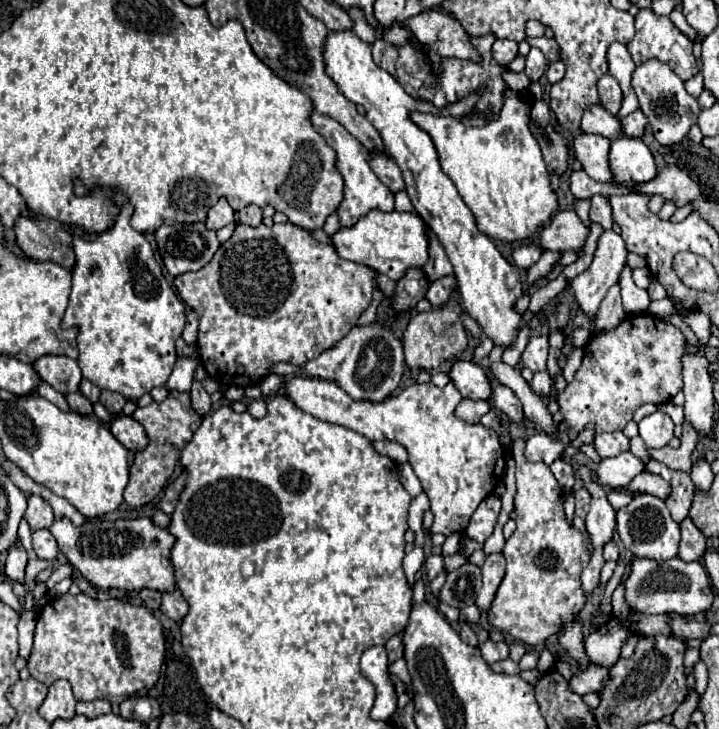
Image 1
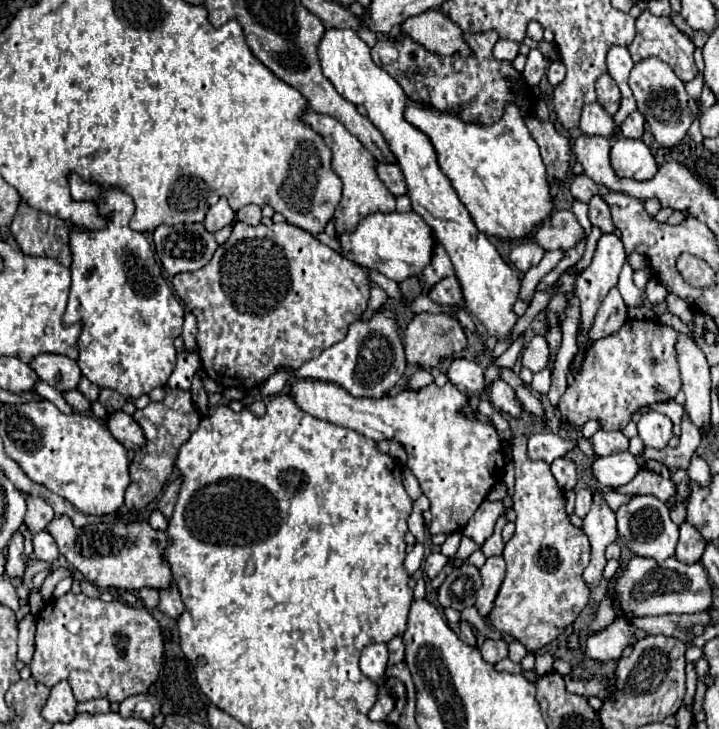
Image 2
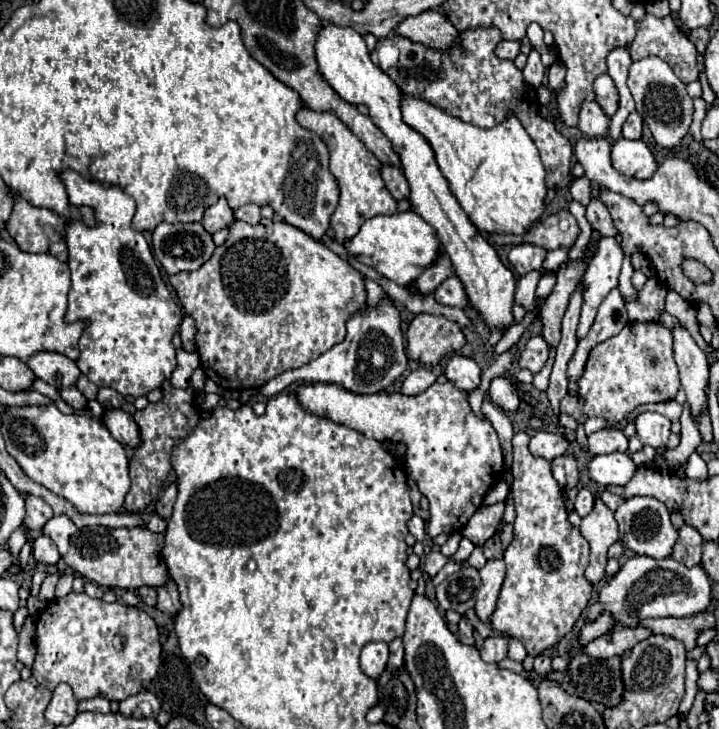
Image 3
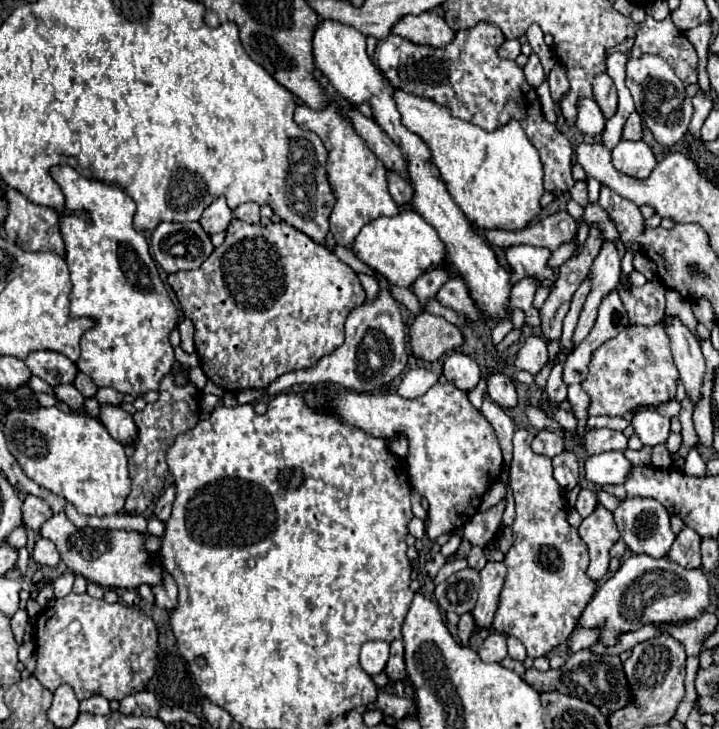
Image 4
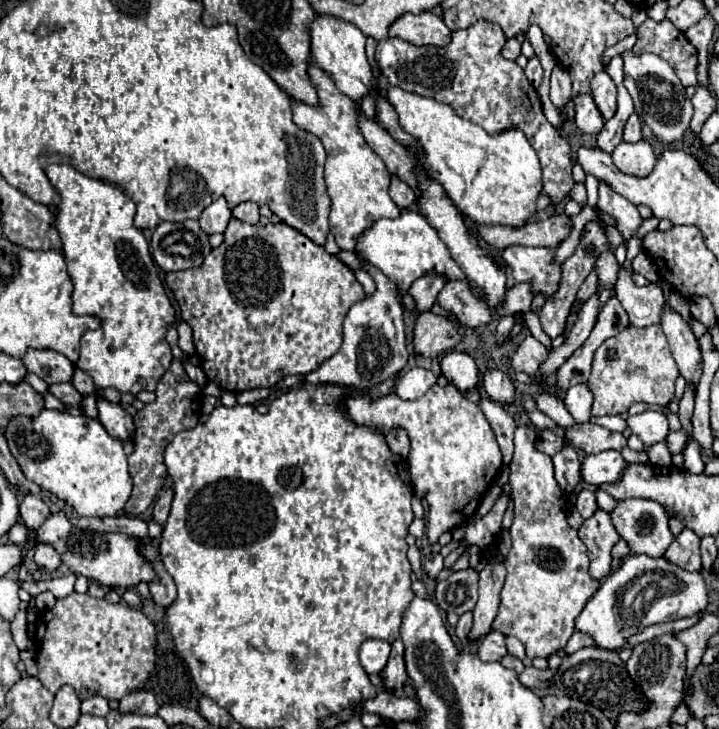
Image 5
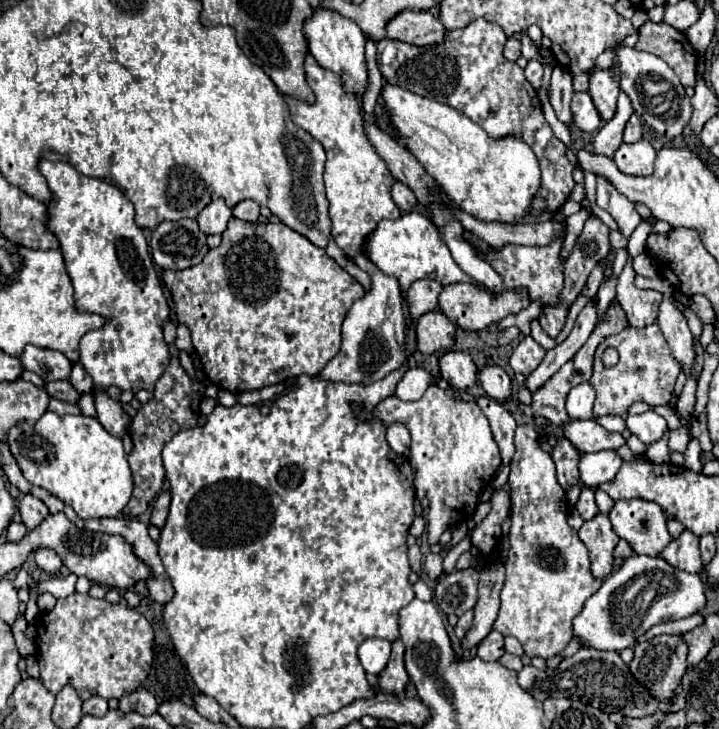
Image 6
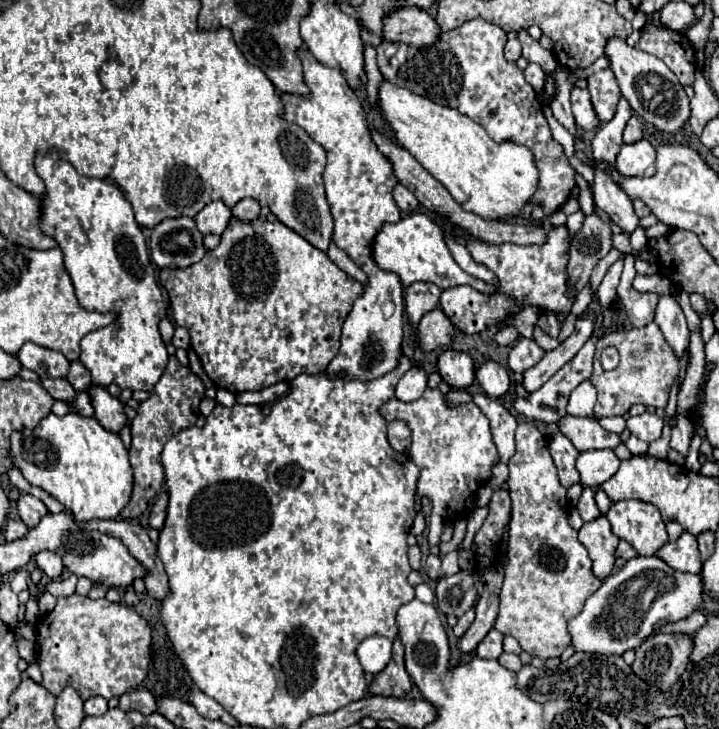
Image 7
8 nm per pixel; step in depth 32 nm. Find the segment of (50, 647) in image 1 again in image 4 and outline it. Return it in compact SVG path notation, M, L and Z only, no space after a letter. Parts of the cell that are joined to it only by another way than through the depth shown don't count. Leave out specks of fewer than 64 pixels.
M68 594L56 598L54 604L42 610L36 618L36 672L38 682L54 692L60 684L70 684L78 700L104 696L106 700L122 700L130 694L144 690L148 680L156 674L158 666L158 630L150 616L142 610L124 606L124 602L108 604L90 598L88 594Z

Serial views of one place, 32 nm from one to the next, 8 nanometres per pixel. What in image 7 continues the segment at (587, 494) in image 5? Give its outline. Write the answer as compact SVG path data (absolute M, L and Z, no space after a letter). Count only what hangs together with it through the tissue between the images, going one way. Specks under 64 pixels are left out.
M584 488L584 492L582 492L576 508L578 508L578 512L580 512L580 516L582 516L584 522L594 520L596 516L600 516L600 510L598 510L598 506L594 502L594 490L592 488Z

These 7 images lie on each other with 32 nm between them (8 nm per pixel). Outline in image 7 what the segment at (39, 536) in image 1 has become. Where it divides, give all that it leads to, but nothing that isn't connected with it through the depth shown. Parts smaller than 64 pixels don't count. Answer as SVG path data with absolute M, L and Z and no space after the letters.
M42 550L36 554L36 564L48 578L58 578L64 570L60 556L56 552L48 552L48 550Z

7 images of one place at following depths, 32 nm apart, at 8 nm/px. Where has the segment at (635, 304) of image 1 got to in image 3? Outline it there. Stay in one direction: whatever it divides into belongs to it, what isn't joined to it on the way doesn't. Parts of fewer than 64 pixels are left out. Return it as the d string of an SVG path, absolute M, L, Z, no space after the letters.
M630 256L624 258L624 264L622 264L622 272L620 272L620 284L618 284L618 290L620 294L628 300L628 302L634 302L638 298L638 290L632 286L632 264L630 264Z

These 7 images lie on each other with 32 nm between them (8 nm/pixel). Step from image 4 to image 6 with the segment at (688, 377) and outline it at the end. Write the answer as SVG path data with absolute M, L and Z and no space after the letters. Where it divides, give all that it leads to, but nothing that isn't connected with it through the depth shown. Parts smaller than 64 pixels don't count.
M664 298L660 304L660 314L658 314L658 326L662 330L662 334L666 336L666 342L674 354L674 358L678 360L682 372L686 376L690 376L692 368L694 368L694 360L696 360L696 352L694 352L694 334L690 332L686 318L682 316L682 312L672 304L670 298Z

